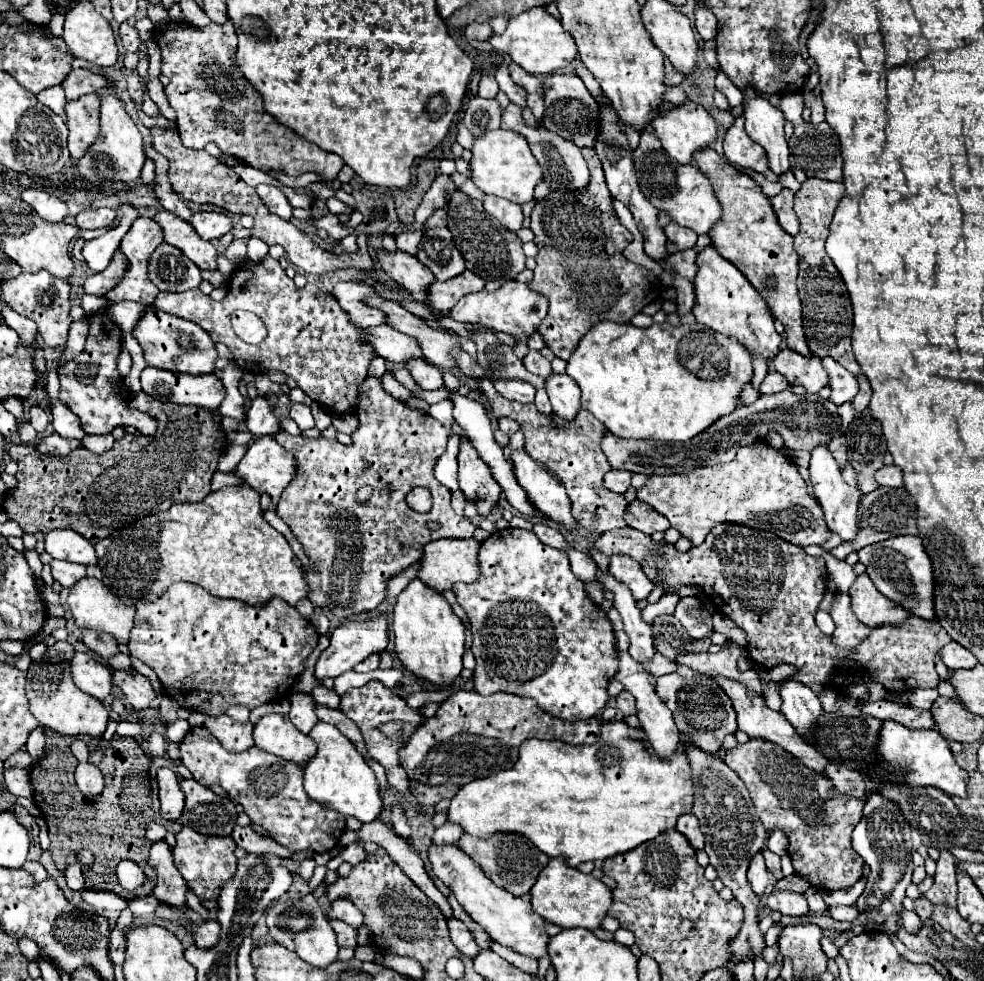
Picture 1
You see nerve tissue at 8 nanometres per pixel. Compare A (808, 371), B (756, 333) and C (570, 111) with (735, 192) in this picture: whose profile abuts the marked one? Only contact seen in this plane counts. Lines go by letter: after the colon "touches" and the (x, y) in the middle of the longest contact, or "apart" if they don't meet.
A: touches (799, 353)
B: touches (747, 279)
C: apart

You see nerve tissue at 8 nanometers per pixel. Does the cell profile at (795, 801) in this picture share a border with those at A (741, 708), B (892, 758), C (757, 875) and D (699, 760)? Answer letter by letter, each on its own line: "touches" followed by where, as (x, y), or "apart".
A: touches (791, 755)
B: apart
C: apart
D: touches (748, 792)

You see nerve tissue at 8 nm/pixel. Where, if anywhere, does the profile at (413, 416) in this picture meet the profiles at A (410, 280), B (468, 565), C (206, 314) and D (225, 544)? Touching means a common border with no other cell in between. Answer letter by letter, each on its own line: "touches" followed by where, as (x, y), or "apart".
A: apart
B: touches (440, 539)
C: touches (361, 386)
D: touches (307, 583)

